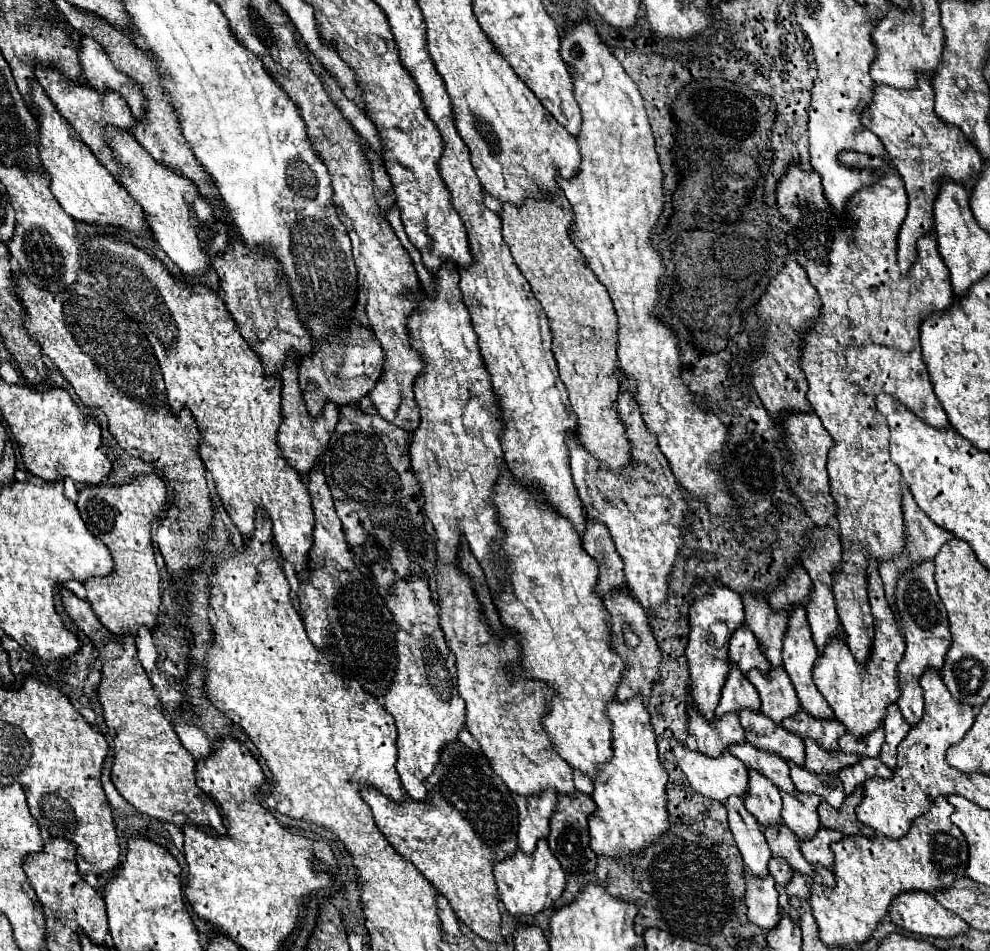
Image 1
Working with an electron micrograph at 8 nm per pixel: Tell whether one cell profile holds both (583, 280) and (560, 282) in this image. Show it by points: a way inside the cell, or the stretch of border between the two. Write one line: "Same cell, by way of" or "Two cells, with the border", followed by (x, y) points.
Same cell, by way of (580, 285)

